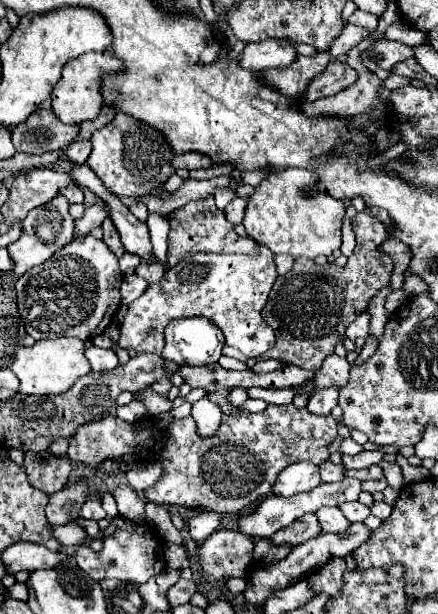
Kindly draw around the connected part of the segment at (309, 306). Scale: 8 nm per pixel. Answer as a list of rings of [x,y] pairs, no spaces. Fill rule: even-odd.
[[[367,211],[353,217],[353,231],[357,235],[357,247],[347,259],[347,265],[337,267],[335,263],[317,263],[311,259],[295,259],[289,273],[277,277],[269,301],[263,307],[263,319],[275,329],[277,343],[261,357],[248,358],[249,369],[263,359],[276,359],[293,363],[309,371],[317,371],[327,355],[335,351],[335,345],[345,337],[345,329],[365,311],[371,295],[389,285],[393,263],[389,255],[379,251],[379,245],[387,237],[387,229],[379,219],[371,217]]]

